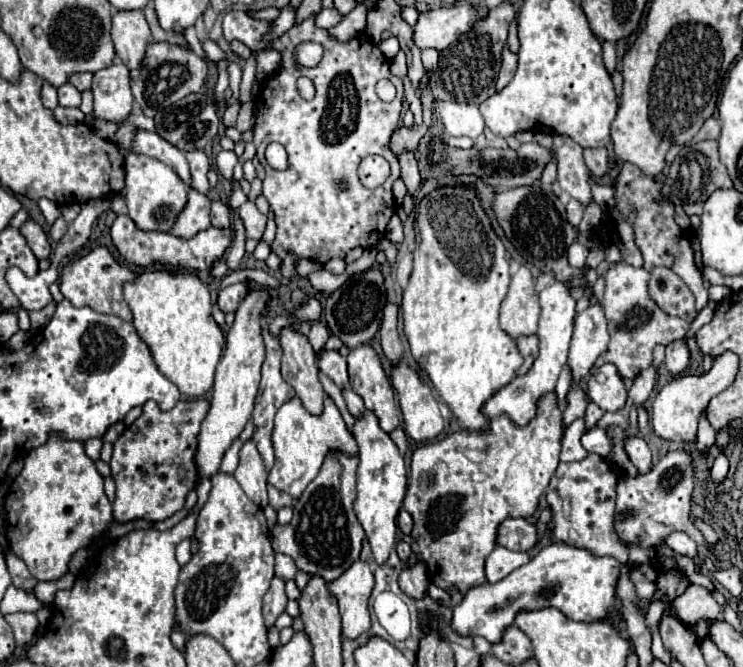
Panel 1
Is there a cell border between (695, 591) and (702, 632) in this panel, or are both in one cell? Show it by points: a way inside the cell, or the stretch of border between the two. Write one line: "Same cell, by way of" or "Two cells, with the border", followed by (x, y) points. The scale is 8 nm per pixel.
Two cells, with the border (686, 624), (696, 623), (700, 618), (709, 618), (711, 621)

